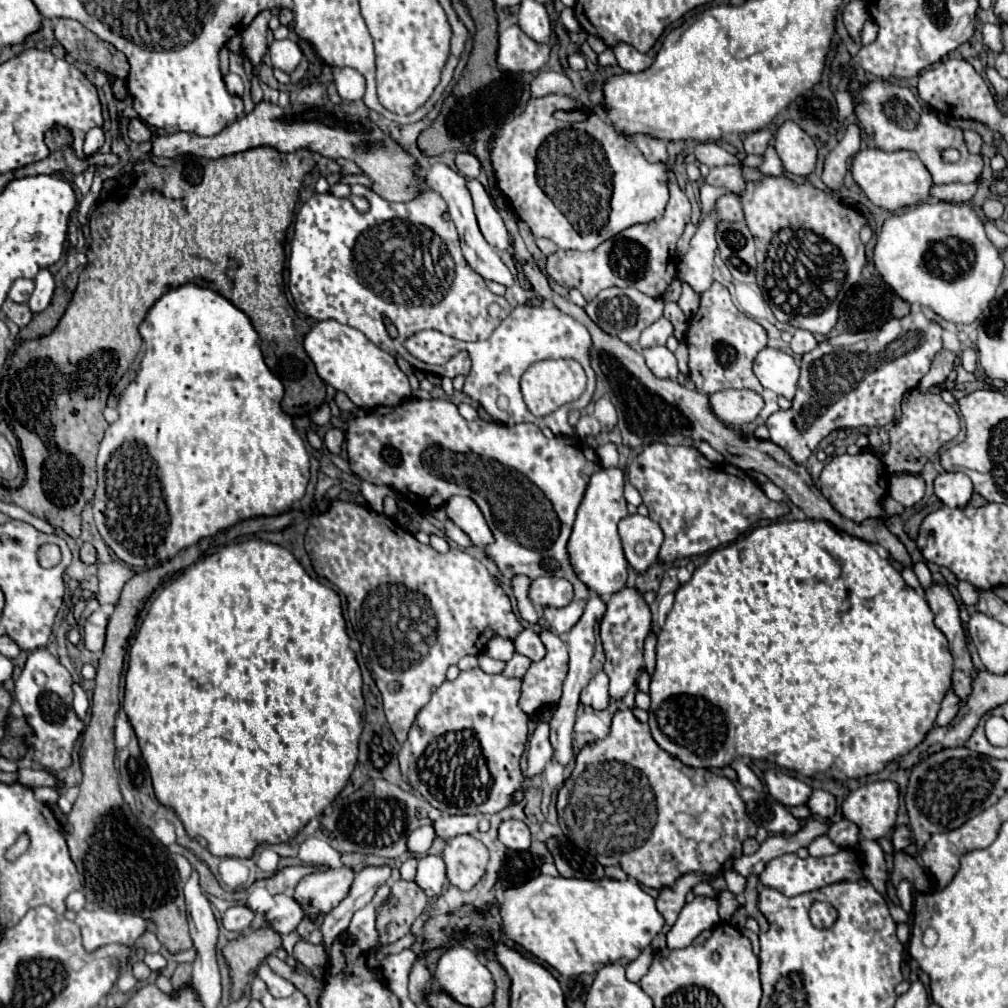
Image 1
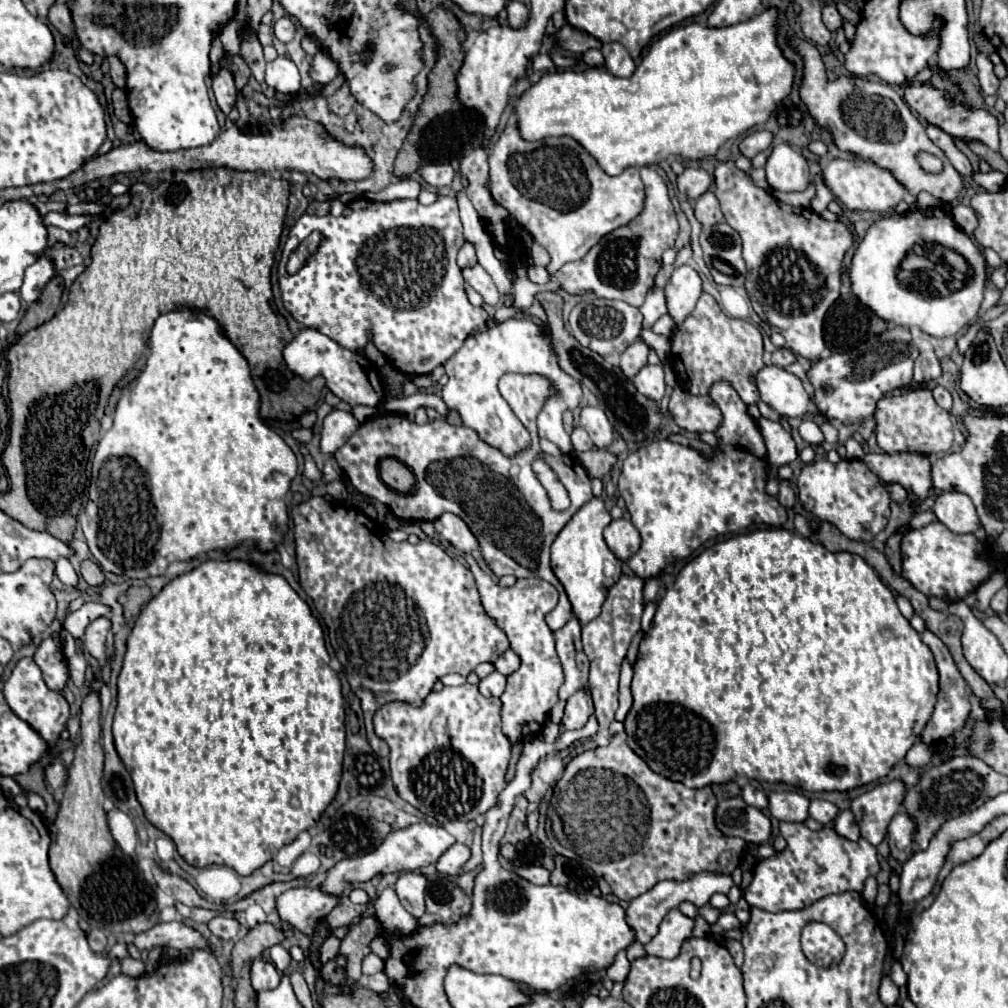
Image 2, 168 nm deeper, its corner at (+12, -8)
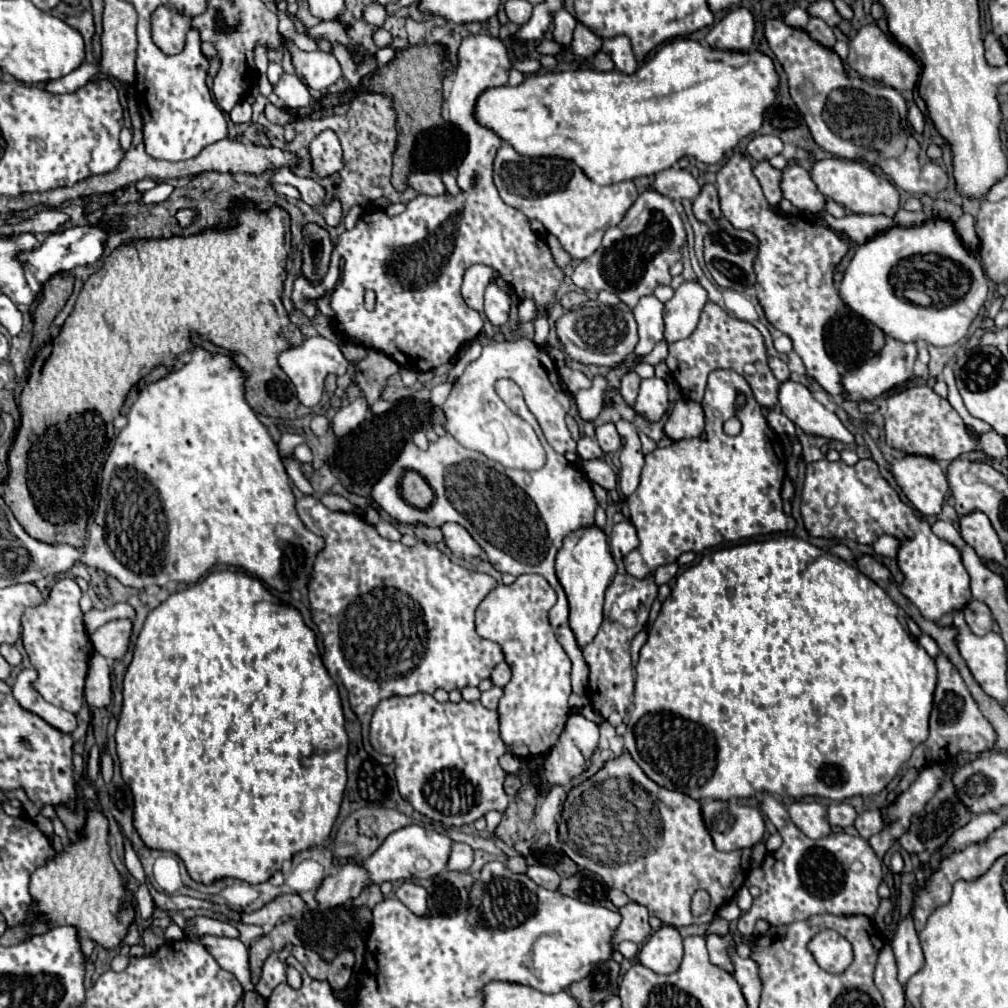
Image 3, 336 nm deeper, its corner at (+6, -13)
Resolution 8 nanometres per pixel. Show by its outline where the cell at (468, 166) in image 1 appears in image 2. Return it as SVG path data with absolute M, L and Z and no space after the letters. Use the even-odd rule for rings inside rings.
M430 163L420 169L420 175L426 183L430 183L434 187L446 187L456 177L456 171L450 163Z

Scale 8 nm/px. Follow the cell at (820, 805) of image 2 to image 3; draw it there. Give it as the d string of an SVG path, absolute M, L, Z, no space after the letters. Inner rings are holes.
M834 804L834 806L828 806L828 816L830 816L830 824L832 826L840 826L840 828L846 828L846 826L852 826L854 820L856 820L856 810L850 806L850 804Z

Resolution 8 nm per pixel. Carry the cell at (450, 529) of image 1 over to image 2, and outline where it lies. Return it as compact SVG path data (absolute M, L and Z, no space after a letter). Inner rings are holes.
M466 553L464 559L476 579L484 609L488 611L488 615L492 615L492 619L496 619L498 627L504 629L504 633L510 639L510 647L522 659L520 669L508 675L506 691L500 697L502 729L512 743L526 737L534 737L546 723L548 711L558 703L558 687L564 681L562 665L554 649L554 637L544 621L546 613L550 613L558 603L558 591L550 583L544 583L542 579L518 579L516 585L502 589L478 567L476 559L470 553Z

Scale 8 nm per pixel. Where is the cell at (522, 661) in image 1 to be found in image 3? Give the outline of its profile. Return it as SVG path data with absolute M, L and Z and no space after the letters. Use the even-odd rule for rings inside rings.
M492 686L490 690L482 692L480 702L482 702L482 706L484 706L484 708L496 710L496 708L498 708L498 700L500 700L500 696L502 696L502 688L494 688L494 686Z

